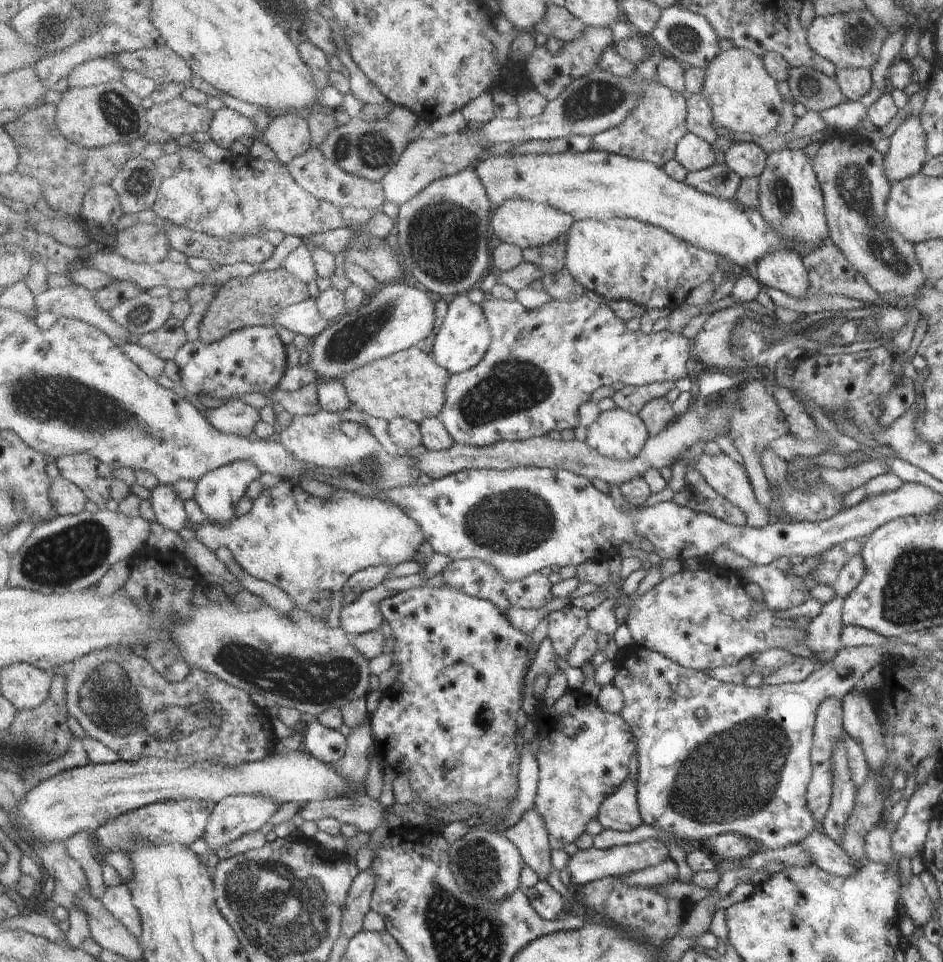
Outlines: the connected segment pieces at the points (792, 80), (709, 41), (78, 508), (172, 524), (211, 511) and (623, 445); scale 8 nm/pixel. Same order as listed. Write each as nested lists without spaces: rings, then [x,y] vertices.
[[[789,67],[787,75],[787,86],[793,97],[793,102],[802,104],[807,111],[819,113],[847,101],[847,98],[841,94],[834,78],[829,78],[829,76],[825,76],[813,68]]]
[[[684,7],[663,9],[660,22],[649,37],[659,46],[662,54],[670,54],[685,67],[696,67],[701,71],[704,71],[712,62],[712,59],[720,52],[718,46],[719,38],[705,21],[705,18]]]
[[[61,474],[52,480],[49,498],[55,503],[57,517],[73,516],[85,511],[88,500],[77,484],[69,482]]]
[[[159,484],[151,498],[156,520],[171,532],[181,532],[187,526],[187,512],[184,500],[175,492],[174,486]]]
[[[237,460],[237,462],[231,462],[227,466],[215,469],[208,472],[197,481],[197,490],[194,500],[198,503],[200,510],[204,513],[206,518],[209,518],[211,522],[215,522],[215,525],[229,524],[237,518],[237,504],[239,500],[247,494],[247,488],[253,480],[258,480],[263,472],[249,460]]]
[[[615,406],[610,411],[603,411],[597,422],[588,428],[587,444],[597,450],[601,456],[613,460],[633,460],[637,458],[649,440],[650,432],[641,417]]]

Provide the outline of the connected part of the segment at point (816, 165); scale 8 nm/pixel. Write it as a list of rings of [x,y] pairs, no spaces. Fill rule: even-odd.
[[[834,135],[831,142],[822,142],[817,153],[810,160],[813,174],[819,184],[823,196],[823,209],[828,230],[828,240],[843,254],[849,266],[859,272],[865,282],[877,294],[895,294],[899,298],[911,296],[915,299],[915,292],[927,283],[914,255],[913,245],[903,240],[897,230],[889,228],[885,222],[885,202],[889,196],[890,182],[883,174],[882,155],[873,149],[871,144],[859,140],[845,140]]]

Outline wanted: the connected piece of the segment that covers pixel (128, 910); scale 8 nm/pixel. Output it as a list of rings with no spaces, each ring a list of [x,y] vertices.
[[[123,883],[115,888],[108,888],[101,901],[113,913],[113,916],[131,931],[133,936],[141,938],[144,931],[141,914],[133,902],[130,887]]]

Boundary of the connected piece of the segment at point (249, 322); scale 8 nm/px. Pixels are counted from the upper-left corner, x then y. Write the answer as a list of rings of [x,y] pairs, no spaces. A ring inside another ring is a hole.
[[[282,264],[271,271],[259,270],[247,278],[233,278],[226,281],[215,294],[199,324],[199,340],[205,344],[219,342],[225,336],[245,327],[269,325],[275,327],[275,314],[299,302],[310,299],[305,282],[297,280]]]

